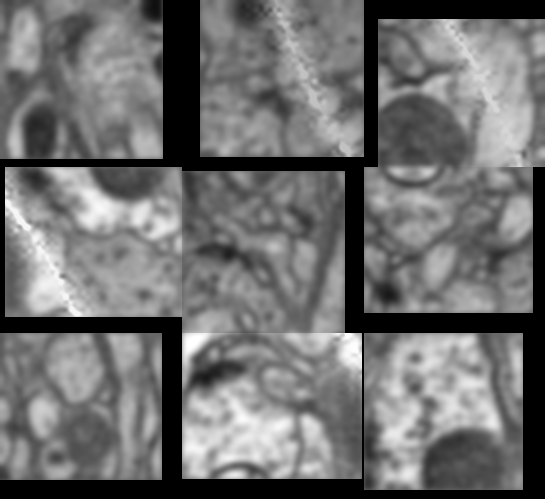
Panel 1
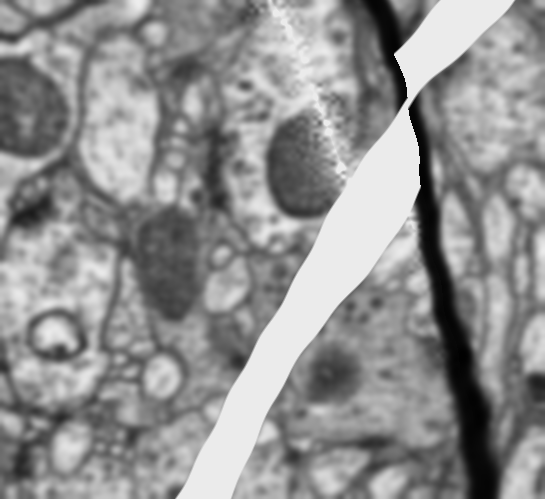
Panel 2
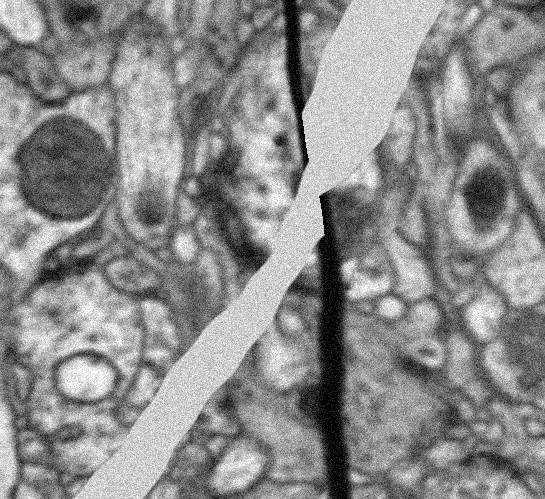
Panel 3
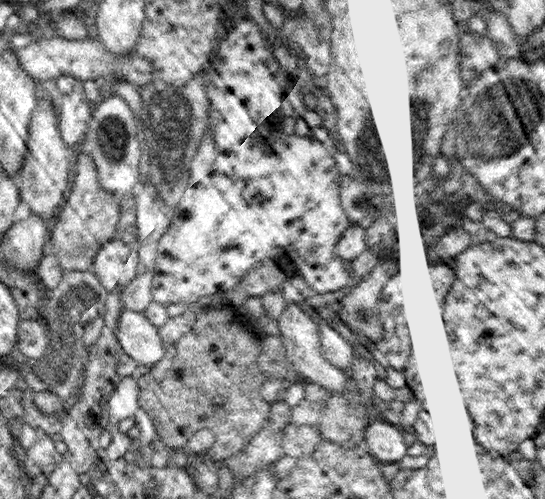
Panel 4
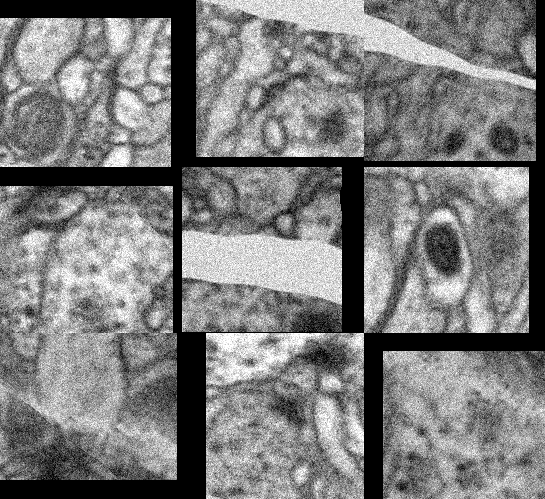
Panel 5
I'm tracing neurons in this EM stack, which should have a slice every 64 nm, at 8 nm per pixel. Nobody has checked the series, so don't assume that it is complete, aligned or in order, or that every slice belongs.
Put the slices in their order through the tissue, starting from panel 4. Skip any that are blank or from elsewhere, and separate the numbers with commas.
4, 5, 3, 1, 2

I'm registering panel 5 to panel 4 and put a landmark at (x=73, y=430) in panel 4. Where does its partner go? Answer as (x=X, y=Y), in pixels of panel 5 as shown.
(x=250, y=37)

